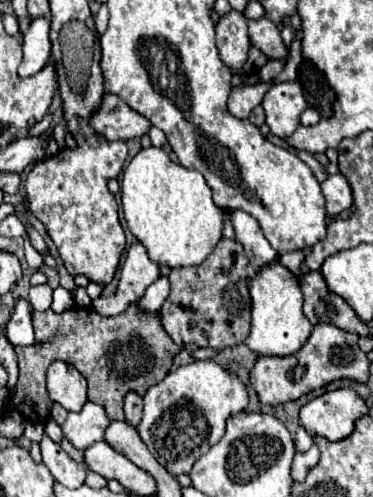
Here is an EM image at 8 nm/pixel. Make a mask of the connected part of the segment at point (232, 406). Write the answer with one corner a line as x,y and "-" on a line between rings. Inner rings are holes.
193,361
171,371
143,397
145,411
137,427
151,455
171,473
189,473
193,463
207,453
223,435
223,423
249,405
247,385
215,361

